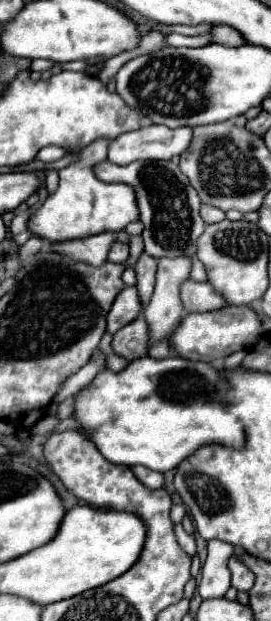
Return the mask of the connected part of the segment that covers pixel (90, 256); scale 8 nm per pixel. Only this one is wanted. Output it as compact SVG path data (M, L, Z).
M100 233L96 237L92 235L92 237L78 239L78 241L50 243L50 249L54 253L62 253L64 257L74 257L76 261L98 267L98 265L106 263L112 243L114 243L114 233Z

